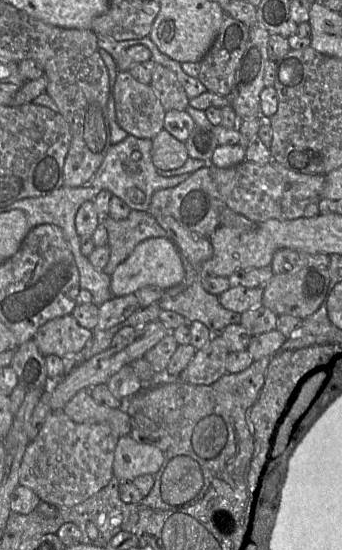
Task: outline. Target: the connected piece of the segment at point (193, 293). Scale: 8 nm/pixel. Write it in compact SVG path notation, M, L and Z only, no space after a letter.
M199 279L183 292L163 297L158 302L162 310L176 312L188 322L202 322L213 335L219 334L228 325L241 322L241 314L224 308L218 296L208 293Z

